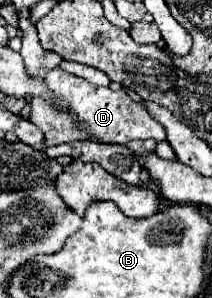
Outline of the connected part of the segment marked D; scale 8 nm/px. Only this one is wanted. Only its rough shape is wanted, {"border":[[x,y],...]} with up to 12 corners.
{"border":[[55,67],[29,121],[55,147],[129,143],[167,133],[125,91]]}

